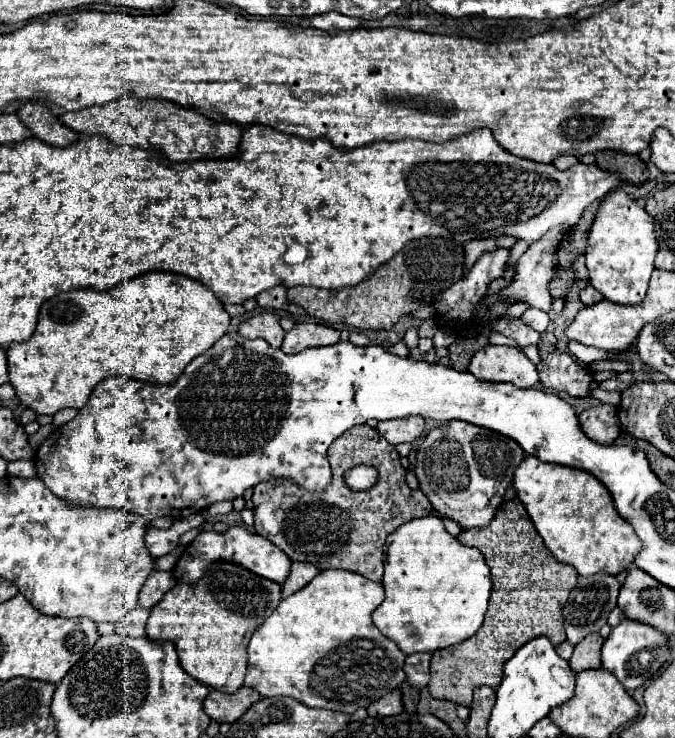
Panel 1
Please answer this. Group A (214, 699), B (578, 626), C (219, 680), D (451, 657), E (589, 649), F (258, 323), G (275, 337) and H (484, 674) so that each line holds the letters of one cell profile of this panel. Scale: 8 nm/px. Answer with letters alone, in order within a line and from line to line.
A
B
C
D H
E
F G

